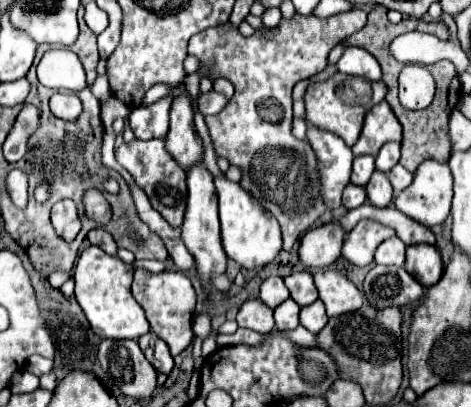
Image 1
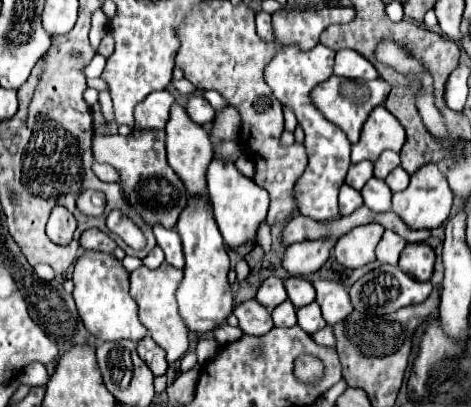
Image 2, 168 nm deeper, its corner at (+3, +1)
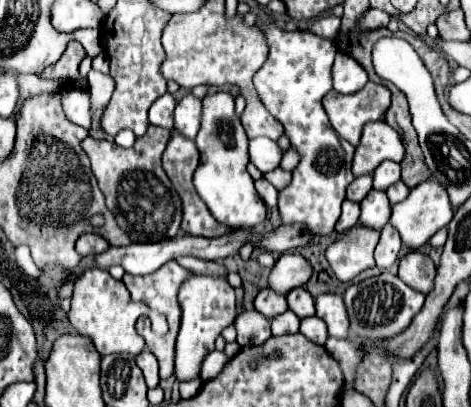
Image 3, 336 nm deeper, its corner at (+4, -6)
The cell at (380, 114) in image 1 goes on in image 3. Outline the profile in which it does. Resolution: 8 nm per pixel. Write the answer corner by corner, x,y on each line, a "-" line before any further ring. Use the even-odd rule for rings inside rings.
384,120
368,122
364,126
360,144
354,154
352,172
354,176
372,174
380,166
380,162
384,160
402,162
402,158
404,158
404,144
400,134

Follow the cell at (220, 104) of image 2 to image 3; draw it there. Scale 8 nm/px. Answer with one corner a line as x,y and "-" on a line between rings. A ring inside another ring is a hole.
216,92
202,102
202,128
196,136
200,166
194,172
194,186
220,224
226,224
230,230
254,228
264,222
266,206
254,188
254,180
246,172
248,136
234,114
234,96
228,92

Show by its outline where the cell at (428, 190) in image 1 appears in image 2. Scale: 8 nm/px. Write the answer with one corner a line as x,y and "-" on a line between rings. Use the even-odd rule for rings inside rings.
435,163
421,167
415,175
411,175
411,183
405,191
393,195
393,211
409,225
411,229
435,229
439,227
451,211
453,205
453,191
447,185
447,179
439,171

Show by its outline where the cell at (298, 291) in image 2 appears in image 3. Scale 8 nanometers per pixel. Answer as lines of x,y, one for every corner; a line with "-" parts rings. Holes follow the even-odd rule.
296,288
296,290
288,292
286,298
288,298
290,310
298,318
306,318
306,316
312,316
314,314
314,298
310,296
310,292
306,288

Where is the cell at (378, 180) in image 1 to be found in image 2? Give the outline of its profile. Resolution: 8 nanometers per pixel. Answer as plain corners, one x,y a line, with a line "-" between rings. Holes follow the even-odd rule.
371,177
361,189
361,195
365,199
365,205
375,213
385,213
391,209
391,189
383,179

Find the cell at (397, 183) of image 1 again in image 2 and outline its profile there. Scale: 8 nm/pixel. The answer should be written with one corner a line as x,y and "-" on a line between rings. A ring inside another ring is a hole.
397,167
393,173
387,175
385,183
391,187
393,193
395,193
395,191
403,191
403,189
407,189
407,185
409,185
409,175
405,173
405,169

